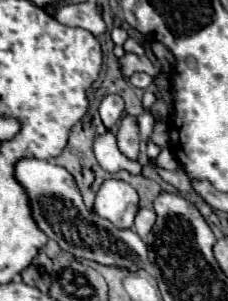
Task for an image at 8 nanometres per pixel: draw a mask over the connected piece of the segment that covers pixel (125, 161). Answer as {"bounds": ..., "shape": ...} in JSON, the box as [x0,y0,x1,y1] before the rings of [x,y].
{"bounds":[95,132,143,174],"shape":[[[103,132],[95,138],[95,156],[97,156],[97,162],[103,170],[107,170],[109,173],[116,173],[119,170],[127,170],[131,174],[141,174],[143,166],[139,162],[133,162],[119,152],[117,146],[117,138],[113,132]]]}

